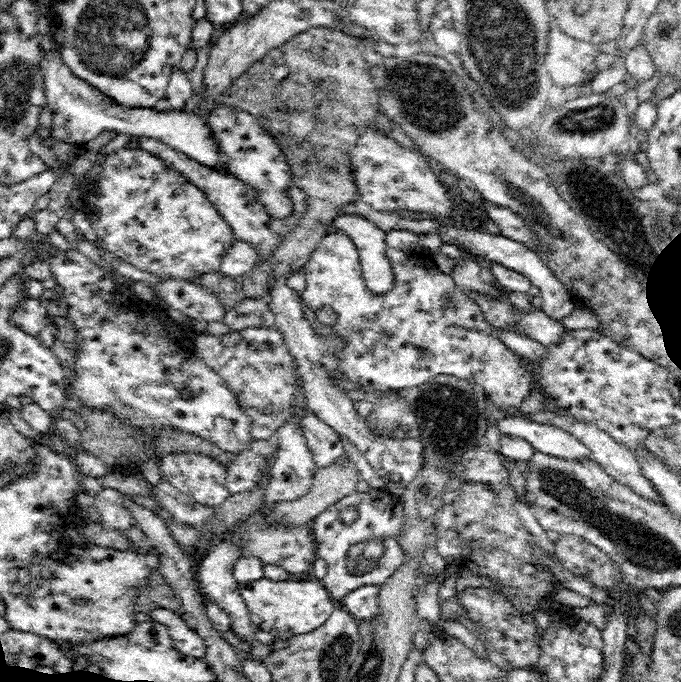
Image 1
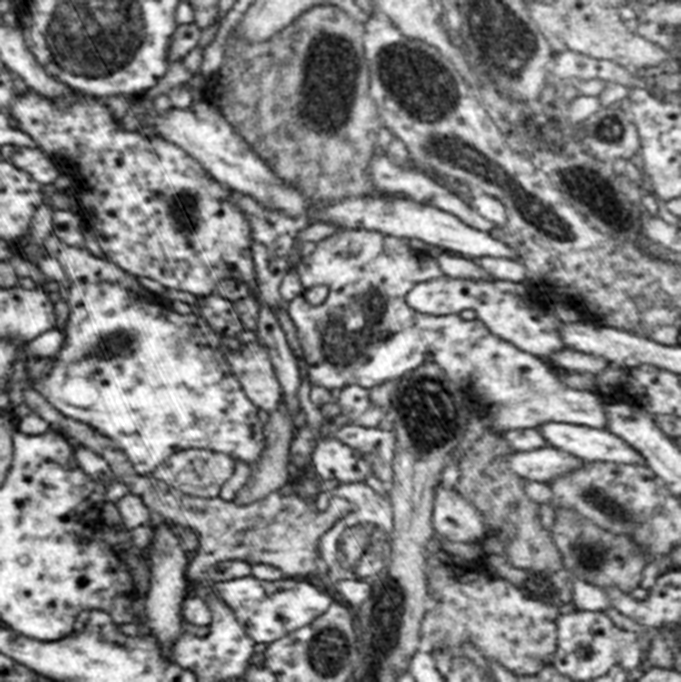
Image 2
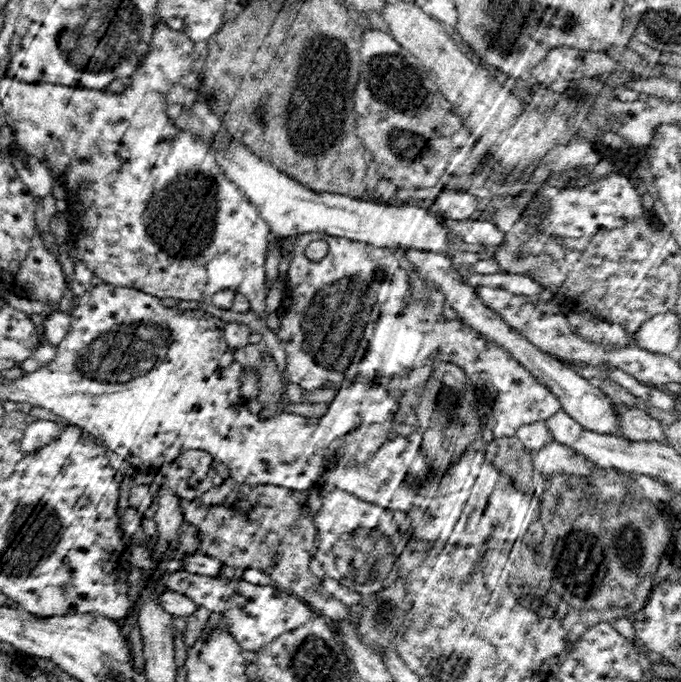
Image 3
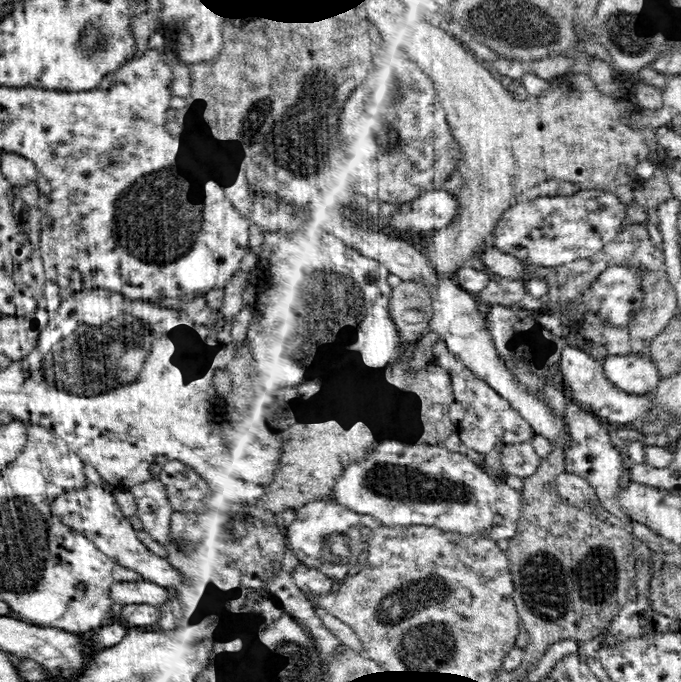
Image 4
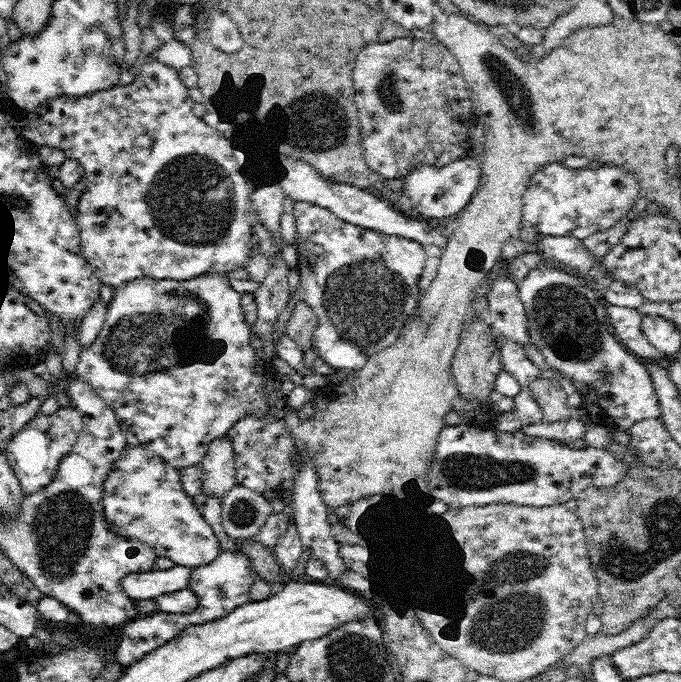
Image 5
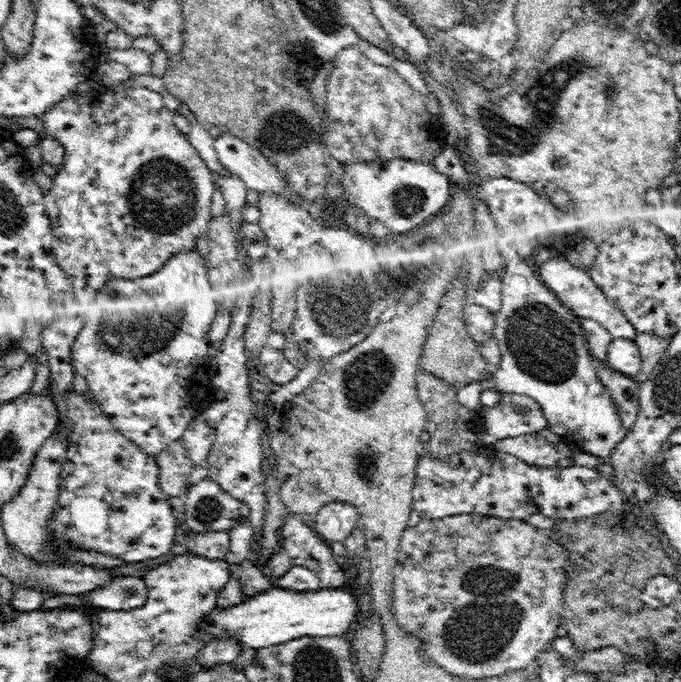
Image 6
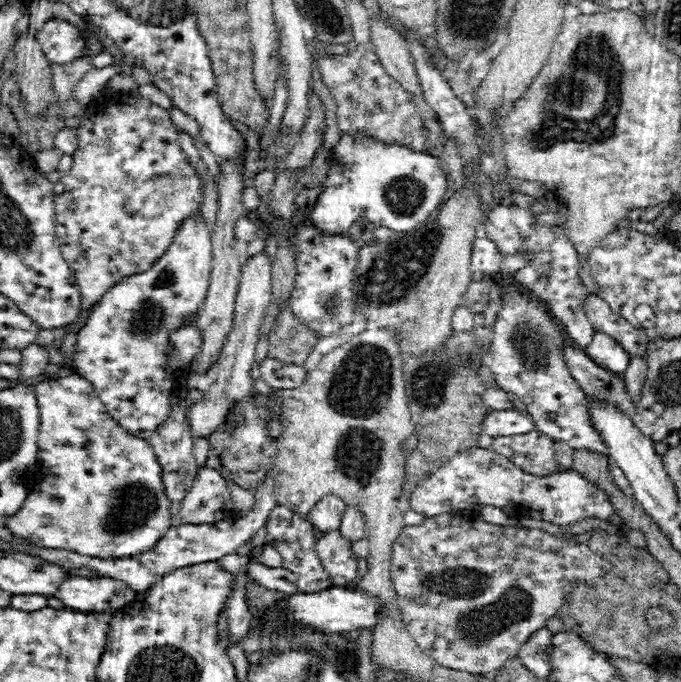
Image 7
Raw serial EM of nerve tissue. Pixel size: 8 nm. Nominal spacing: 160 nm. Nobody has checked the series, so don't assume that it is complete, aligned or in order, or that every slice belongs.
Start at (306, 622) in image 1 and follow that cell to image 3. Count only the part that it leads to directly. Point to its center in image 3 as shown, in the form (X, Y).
(256, 614)

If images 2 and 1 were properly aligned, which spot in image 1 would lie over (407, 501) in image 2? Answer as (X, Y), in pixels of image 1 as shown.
(415, 503)

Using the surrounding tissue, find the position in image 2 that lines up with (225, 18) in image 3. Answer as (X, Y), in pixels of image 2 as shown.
(220, 16)

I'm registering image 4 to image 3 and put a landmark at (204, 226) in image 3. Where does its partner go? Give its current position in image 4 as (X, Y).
(184, 228)

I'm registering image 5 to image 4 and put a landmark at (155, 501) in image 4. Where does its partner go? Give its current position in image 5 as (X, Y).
(215, 482)

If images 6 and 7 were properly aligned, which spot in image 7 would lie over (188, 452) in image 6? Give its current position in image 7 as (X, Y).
(183, 453)

